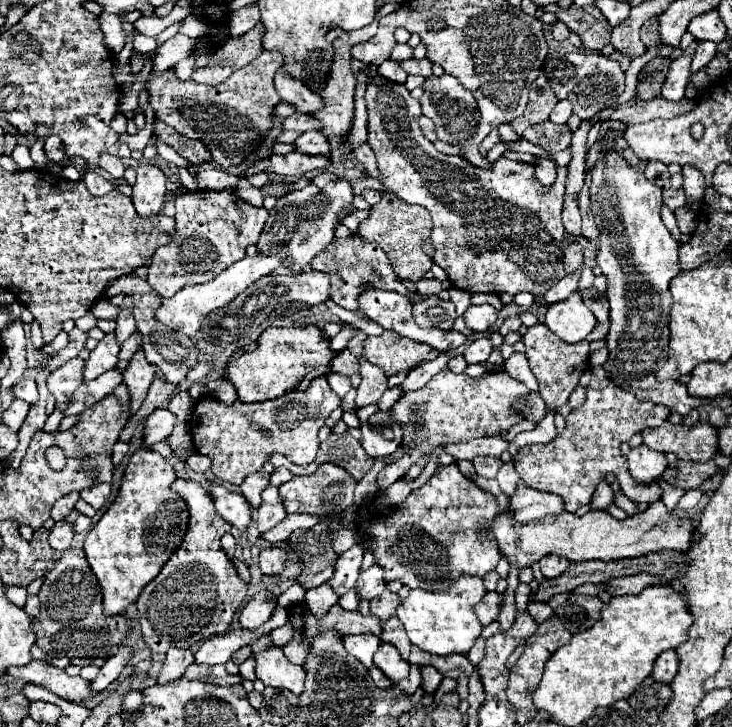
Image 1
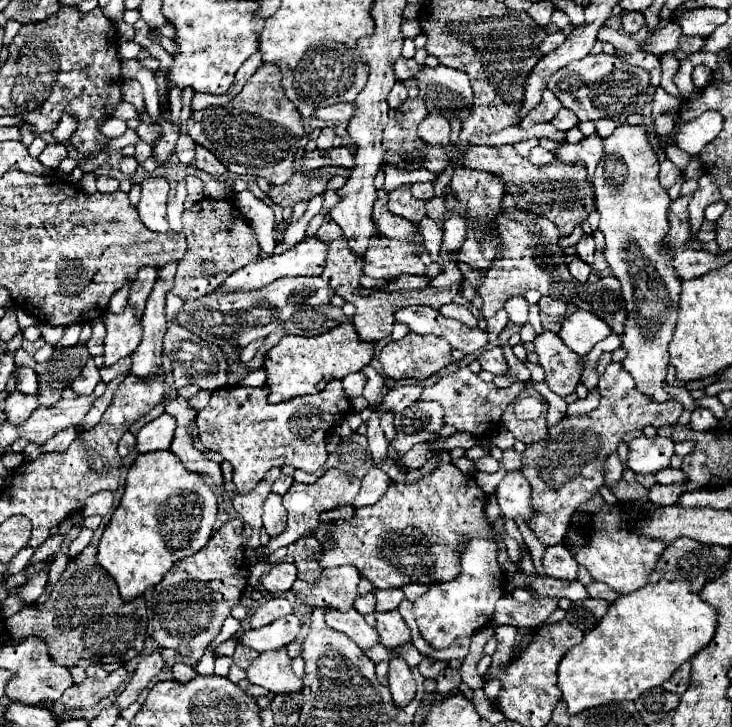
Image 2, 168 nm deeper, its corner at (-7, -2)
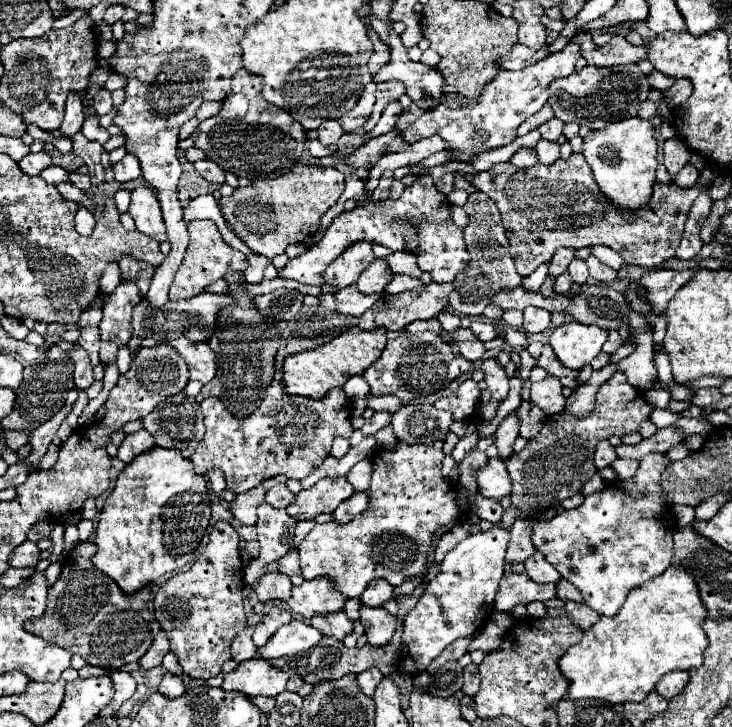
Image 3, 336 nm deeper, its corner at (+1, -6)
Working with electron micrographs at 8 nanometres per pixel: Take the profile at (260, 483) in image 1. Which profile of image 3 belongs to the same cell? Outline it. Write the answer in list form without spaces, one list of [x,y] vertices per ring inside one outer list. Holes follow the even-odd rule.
[[[276,475],[272,479],[266,479],[264,483],[260,483],[260,487],[254,487],[248,493],[240,493],[234,497],[234,501],[230,501],[230,513],[234,519],[238,519],[242,525],[254,525],[256,523],[256,509],[258,505],[264,501],[264,495],[270,487],[278,485],[278,483],[286,483],[284,475]]]

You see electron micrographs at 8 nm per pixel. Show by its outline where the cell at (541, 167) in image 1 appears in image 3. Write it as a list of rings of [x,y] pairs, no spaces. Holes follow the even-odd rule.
[[[520,149],[512,155],[510,159],[516,167],[520,169],[526,169],[526,167],[532,167],[534,163],[538,163],[538,157],[536,157],[536,151],[534,149]]]

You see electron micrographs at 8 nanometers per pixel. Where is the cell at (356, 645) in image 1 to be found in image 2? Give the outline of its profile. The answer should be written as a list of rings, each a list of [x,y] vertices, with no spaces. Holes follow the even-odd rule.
[[[350,609],[344,613],[328,611],[324,615],[324,621],[330,629],[348,635],[362,649],[378,645],[378,633],[364,621],[364,617],[356,609]]]

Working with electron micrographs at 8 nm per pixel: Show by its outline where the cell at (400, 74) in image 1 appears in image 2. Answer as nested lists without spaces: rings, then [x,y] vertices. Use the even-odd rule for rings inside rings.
[[[396,81],[396,87],[392,87],[392,91],[388,93],[388,107],[396,111],[402,107],[406,99],[408,99],[408,89],[402,85],[402,81]]]

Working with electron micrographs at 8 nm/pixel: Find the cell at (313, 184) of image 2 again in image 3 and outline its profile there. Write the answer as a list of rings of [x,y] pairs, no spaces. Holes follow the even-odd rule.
[[[294,165],[286,175],[276,177],[276,179],[258,179],[250,187],[238,187],[230,197],[222,197],[220,209],[222,215],[226,217],[228,223],[234,225],[236,235],[256,253],[272,259],[280,253],[290,243],[302,243],[312,237],[312,233],[318,231],[320,217],[338,201],[338,197],[344,191],[344,179],[342,173],[334,167],[312,167],[312,165]]]

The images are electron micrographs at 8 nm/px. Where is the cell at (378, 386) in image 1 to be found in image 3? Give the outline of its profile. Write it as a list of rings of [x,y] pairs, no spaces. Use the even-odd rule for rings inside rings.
[[[364,457],[362,461],[358,461],[350,469],[350,473],[346,475],[346,479],[354,485],[356,491],[366,491],[368,483],[370,483],[370,477],[372,477],[372,459],[370,457]]]

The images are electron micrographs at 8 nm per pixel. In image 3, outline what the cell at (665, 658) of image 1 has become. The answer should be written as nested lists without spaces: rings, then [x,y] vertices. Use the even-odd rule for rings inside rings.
[[[672,671],[672,673],[666,673],[664,679],[660,679],[660,683],[656,685],[656,691],[664,697],[664,699],[672,699],[676,697],[688,683],[688,673],[686,671]]]

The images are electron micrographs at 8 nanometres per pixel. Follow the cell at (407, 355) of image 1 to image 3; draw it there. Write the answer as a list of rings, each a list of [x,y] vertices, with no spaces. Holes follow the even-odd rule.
[[[424,331],[416,335],[398,333],[396,337],[392,337],[384,347],[380,359],[376,359],[376,363],[372,363],[372,367],[368,367],[362,377],[368,381],[374,395],[396,395],[404,403],[408,403],[420,395],[440,389],[468,369],[472,369],[472,363],[468,359],[456,355],[452,347],[444,343],[436,333]]]

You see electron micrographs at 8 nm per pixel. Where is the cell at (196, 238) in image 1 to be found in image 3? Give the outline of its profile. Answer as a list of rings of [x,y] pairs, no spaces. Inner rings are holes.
[[[210,219],[188,221],[188,233],[190,233],[190,245],[188,245],[186,257],[174,277],[174,283],[170,287],[170,301],[192,299],[194,295],[202,293],[212,281],[222,279],[226,275],[234,275],[234,273],[244,273],[248,267],[248,257],[220,237],[220,231],[214,221],[210,221]]]

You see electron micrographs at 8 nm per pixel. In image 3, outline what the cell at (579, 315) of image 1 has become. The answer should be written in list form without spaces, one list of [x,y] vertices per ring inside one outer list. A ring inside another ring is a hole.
[[[578,321],[566,323],[550,333],[550,345],[564,367],[580,369],[590,363],[606,343],[608,333],[596,325],[582,325]]]

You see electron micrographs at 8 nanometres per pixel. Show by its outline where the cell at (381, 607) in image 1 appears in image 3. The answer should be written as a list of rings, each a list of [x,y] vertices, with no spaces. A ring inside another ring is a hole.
[[[376,579],[366,587],[360,601],[366,607],[382,607],[388,599],[392,599],[392,595],[394,595],[394,587],[384,579]]]

